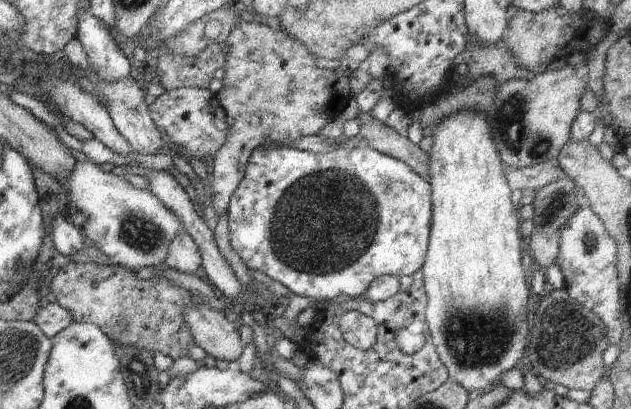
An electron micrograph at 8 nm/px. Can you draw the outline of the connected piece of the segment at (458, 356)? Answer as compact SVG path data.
M461 110L455 114L449 114L447 118L441 118L437 125L433 128L433 146L429 150L429 179L431 186L431 198L433 210L431 216L431 226L429 232L429 242L426 252L425 262L422 268L422 277L427 302L427 318L425 318L431 334L432 343L435 345L437 354L441 362L445 364L448 370L448 380L455 381L469 390L487 390L489 386L497 384L501 374L505 374L507 370L517 367L521 358L525 355L524 350L528 344L528 334L530 334L531 323L528 321L527 302L529 302L529 286L527 286L523 267L521 267L521 251L525 247L525 240L520 234L520 224L515 214L515 206L511 201L511 186L505 178L503 172L503 162L493 144L491 138L491 130L489 130L489 122L487 116L483 112L475 112L475 110Z

